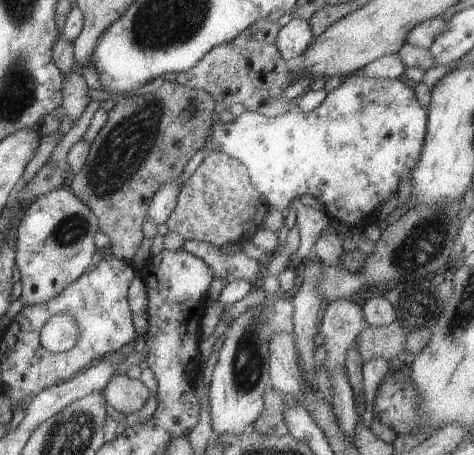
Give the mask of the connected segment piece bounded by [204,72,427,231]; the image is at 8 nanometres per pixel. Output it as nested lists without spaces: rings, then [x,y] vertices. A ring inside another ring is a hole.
[[[360,72],[350,73],[345,77],[338,87],[325,93],[324,99],[310,111],[306,110],[305,112],[301,112],[298,107],[294,107],[282,115],[266,117],[259,113],[243,110],[243,112],[231,122],[222,123],[219,121],[215,124],[213,123],[211,128],[207,130],[207,139],[205,140],[204,147],[207,149],[207,152],[222,152],[241,162],[244,168],[247,168],[250,182],[253,184],[255,192],[263,198],[268,207],[275,207],[283,212],[287,212],[293,200],[299,199],[299,196],[303,194],[310,194],[319,200],[320,205],[324,207],[326,215],[332,222],[343,223],[345,226],[349,226],[349,228],[359,228],[363,231],[368,225],[372,224],[373,220],[376,220],[378,211],[389,197],[392,194],[397,194],[399,180],[403,176],[408,175],[413,166],[415,166],[415,162],[417,162],[417,158],[419,158],[419,154],[421,154],[423,140],[425,140],[427,111],[415,98],[413,89],[403,84],[400,78],[380,79],[364,77]]]

